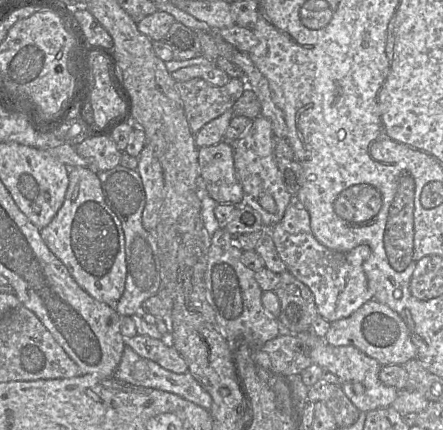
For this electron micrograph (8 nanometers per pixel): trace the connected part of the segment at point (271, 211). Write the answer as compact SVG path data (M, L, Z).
M262 115L252 120L246 133L233 144L233 149L236 177L243 189L243 199L237 206L250 206L260 214L265 229L272 229L283 218L288 205L293 201L293 197L288 193L275 161L271 122Z

